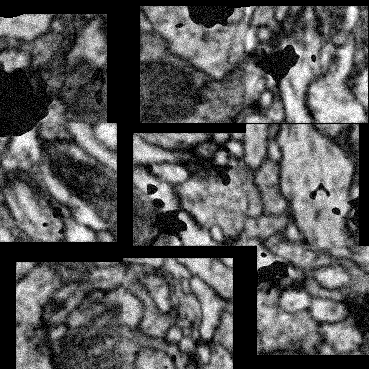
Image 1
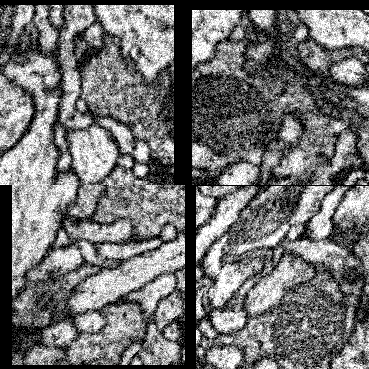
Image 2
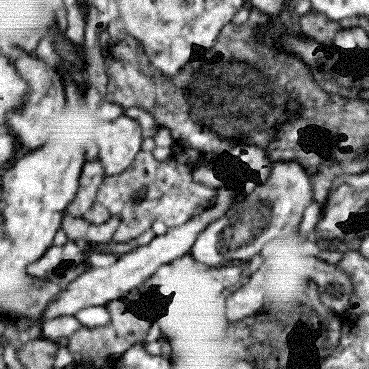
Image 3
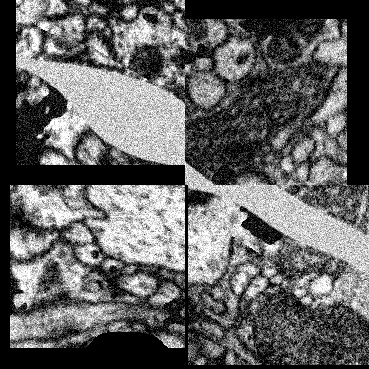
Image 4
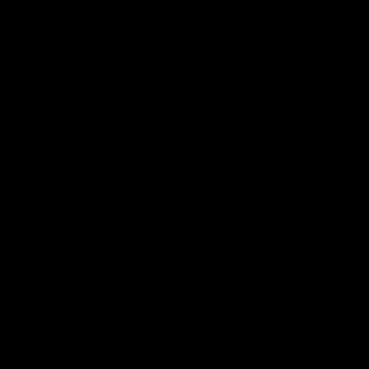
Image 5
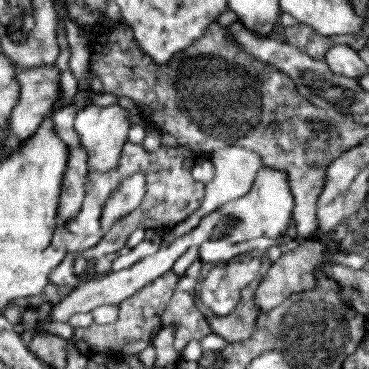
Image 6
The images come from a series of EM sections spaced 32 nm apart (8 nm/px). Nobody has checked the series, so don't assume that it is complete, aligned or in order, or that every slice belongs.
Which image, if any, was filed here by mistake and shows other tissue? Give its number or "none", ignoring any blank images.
4

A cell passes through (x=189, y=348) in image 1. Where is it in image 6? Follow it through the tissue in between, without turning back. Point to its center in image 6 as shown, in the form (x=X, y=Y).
(x=193, y=351)

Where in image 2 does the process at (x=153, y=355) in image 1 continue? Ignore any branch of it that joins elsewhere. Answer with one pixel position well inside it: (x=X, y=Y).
(x=229, y=359)

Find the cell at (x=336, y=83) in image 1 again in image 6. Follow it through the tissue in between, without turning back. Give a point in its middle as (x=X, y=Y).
(x=41, y=89)

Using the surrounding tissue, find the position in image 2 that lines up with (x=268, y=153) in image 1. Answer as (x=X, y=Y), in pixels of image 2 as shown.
(x=68, y=168)

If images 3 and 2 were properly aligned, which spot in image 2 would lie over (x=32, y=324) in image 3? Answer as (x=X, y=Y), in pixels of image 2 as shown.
(x=36, y=332)

